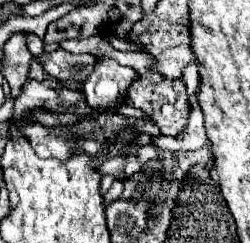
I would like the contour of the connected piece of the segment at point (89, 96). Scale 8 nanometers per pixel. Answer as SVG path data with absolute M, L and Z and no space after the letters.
M98 56L98 66L94 66L92 74L82 84L88 106L96 112L114 112L120 106L120 98L126 94L134 76L134 68L126 68L112 58Z

